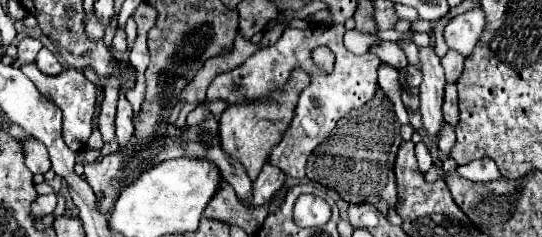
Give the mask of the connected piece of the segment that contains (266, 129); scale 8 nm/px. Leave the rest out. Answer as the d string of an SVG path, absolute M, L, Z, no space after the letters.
M294 70L290 84L284 90L272 94L270 100L262 100L256 104L244 104L244 106L228 106L224 114L220 116L220 146L228 156L236 158L246 168L250 180L256 180L272 146L280 140L282 132L290 124L298 94L302 92L306 84L308 84L308 74L304 70Z

